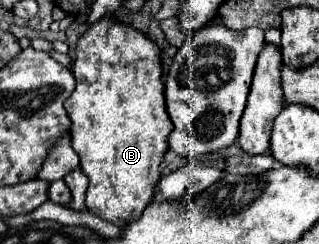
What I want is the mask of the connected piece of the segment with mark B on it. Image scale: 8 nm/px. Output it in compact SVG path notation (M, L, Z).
M103 16L77 40L77 58L73 60L73 74L77 88L65 102L71 120L71 142L81 158L81 170L89 178L87 208L101 218L121 224L139 216L153 198L153 188L161 180L161 162L167 152L167 136L173 130L171 118L163 102L161 82L161 50L143 32L127 26L113 16Z

